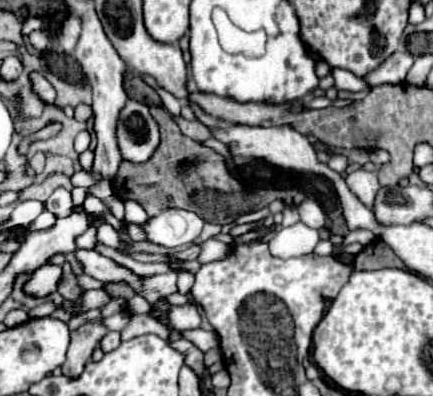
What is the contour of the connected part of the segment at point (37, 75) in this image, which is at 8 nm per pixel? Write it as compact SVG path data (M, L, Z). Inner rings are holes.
M30 72L30 82L32 82L32 90L36 92L36 96L46 102L52 104L56 100L56 90L54 86L46 80L46 76L42 72Z

